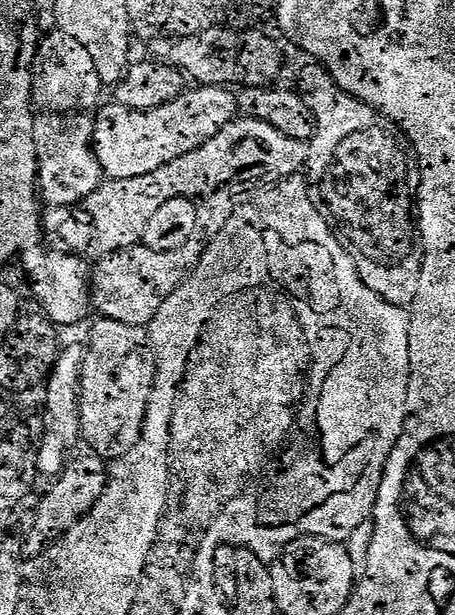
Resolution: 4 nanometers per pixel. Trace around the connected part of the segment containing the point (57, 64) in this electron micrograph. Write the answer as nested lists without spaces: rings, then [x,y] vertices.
[[[55,28],[41,38],[34,56],[34,78],[32,79],[32,105],[35,110],[48,113],[86,113],[103,104],[104,86],[88,47],[83,47],[72,35]]]

